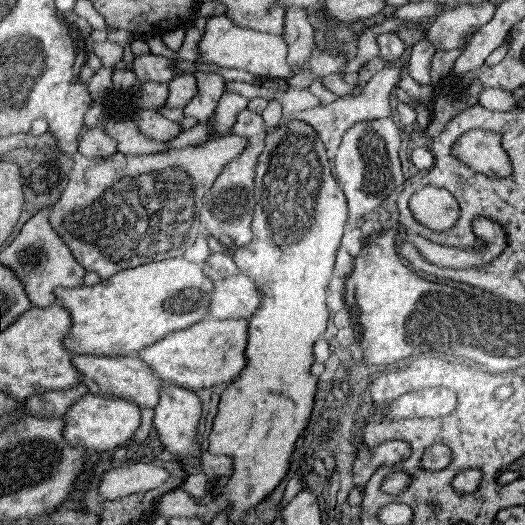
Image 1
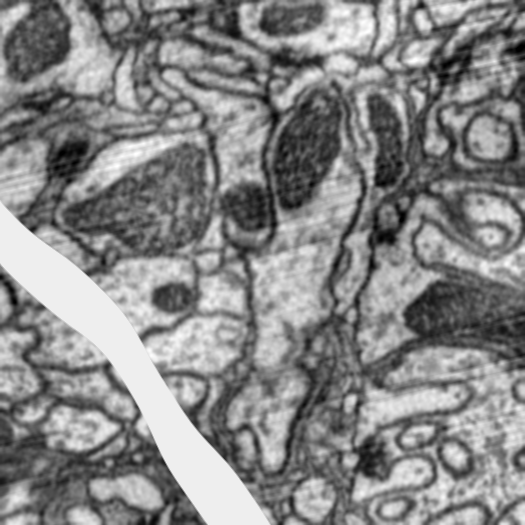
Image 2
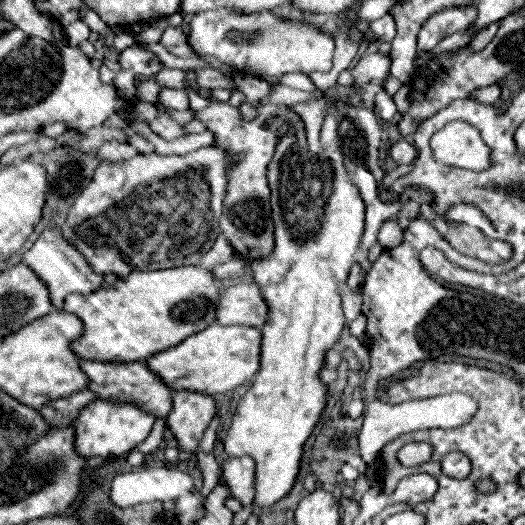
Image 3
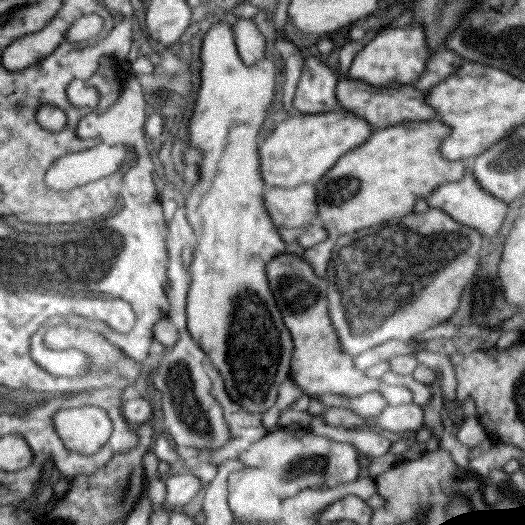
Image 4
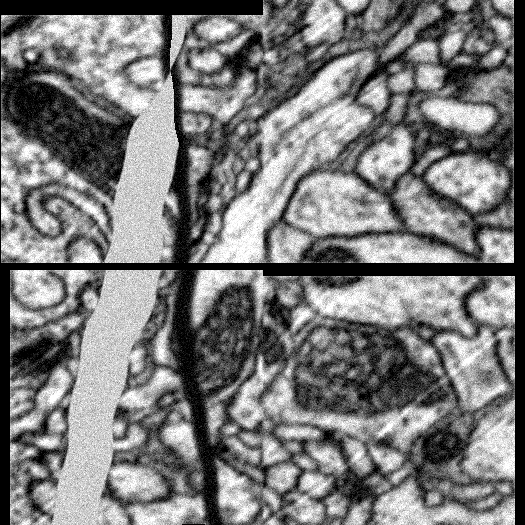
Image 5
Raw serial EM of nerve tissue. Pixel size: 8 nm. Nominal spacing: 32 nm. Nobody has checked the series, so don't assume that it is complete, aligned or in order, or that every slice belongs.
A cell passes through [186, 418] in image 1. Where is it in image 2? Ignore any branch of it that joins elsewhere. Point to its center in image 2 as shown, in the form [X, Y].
[183, 392]

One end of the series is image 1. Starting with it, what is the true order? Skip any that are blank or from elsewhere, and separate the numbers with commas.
1, 5, 3, 4, 2

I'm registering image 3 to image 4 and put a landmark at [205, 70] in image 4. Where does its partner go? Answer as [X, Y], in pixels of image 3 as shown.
[292, 457]

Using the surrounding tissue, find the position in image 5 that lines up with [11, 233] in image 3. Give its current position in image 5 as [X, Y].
[509, 418]

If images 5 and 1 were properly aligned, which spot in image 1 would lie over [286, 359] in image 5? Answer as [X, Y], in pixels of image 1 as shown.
[205, 203]

